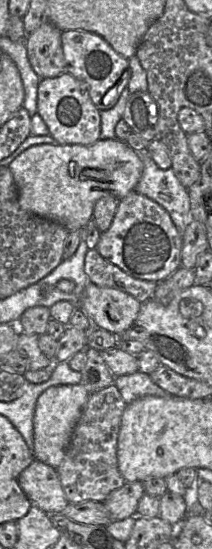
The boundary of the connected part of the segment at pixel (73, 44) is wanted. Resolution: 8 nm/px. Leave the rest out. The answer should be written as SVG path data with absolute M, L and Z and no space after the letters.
M80 30L62 31L61 41L66 60L66 72L83 81L94 105L100 111L112 109L131 77L128 60L119 55L110 44L95 33Z

